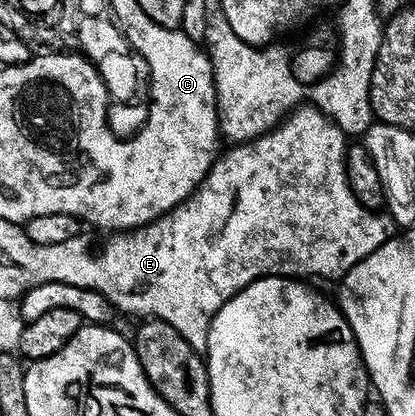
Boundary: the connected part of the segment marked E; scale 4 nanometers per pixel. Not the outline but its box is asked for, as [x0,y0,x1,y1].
[44,103,390,354]

